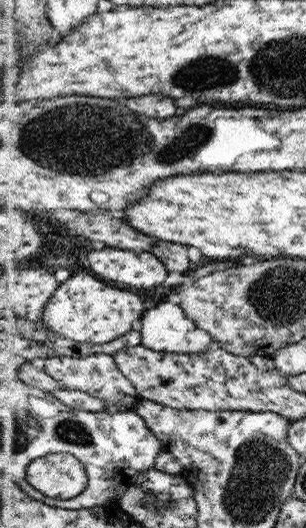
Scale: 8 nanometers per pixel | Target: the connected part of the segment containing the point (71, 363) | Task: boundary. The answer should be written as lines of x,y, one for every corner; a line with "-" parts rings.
106,353
92,354
86,357
54,355
47,357
41,364
52,377
59,379
68,389
85,391
94,397
105,399
109,403
109,409
112,409
112,405
117,405
117,407
123,405
135,407
136,405
138,407
142,400
134,382
128,379
120,369
115,355

